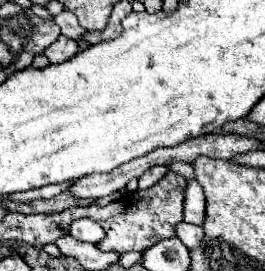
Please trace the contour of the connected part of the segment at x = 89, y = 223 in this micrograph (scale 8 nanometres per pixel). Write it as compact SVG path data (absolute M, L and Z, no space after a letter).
M74 220L72 226L70 226L70 234L76 238L76 240L82 240L82 242L94 242L98 244L102 238L104 238L104 230L100 228L100 224L96 224L94 220Z

